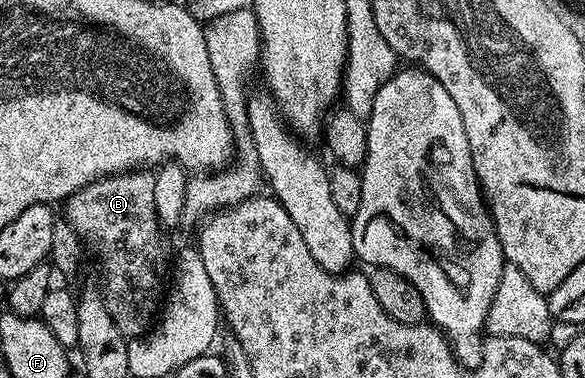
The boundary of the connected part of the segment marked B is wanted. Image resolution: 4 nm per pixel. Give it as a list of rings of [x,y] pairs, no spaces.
[[[148,170],[123,171],[119,175],[106,175],[81,187],[64,200],[63,218],[81,238],[86,248],[93,250],[101,265],[99,290],[104,295],[106,309],[111,320],[126,337],[140,337],[154,326],[163,306],[163,296],[167,291],[167,276],[171,271],[171,251],[165,240],[166,228],[162,226],[155,209],[155,181]]]

